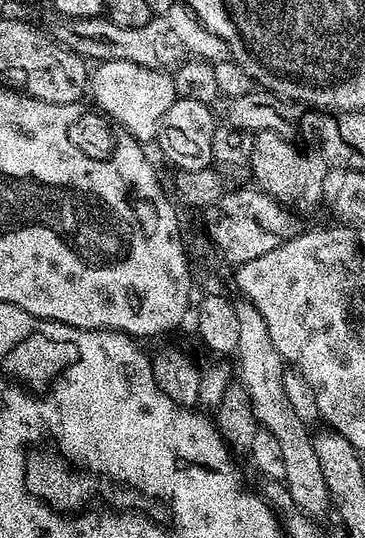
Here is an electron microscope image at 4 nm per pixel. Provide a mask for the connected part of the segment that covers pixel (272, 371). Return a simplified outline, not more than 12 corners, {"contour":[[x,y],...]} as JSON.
{"contour":[[246,299],[234,361],[257,426],[278,439],[287,496],[330,509],[313,434],[286,399],[285,362]]}

